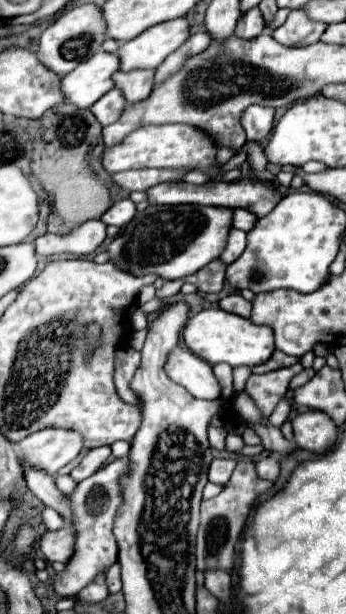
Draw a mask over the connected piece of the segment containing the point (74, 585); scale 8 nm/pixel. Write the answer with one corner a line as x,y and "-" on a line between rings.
127,457
111,461
91,477
79,481
75,491
67,495
73,513
71,527
75,529
75,553
69,557
69,563
65,563
65,569
53,577
53,589
59,597
75,597
97,577
97,573
107,571
109,565
117,561
117,541
113,537
113,519
117,507
121,505
121,489
117,479
127,469
127,463

